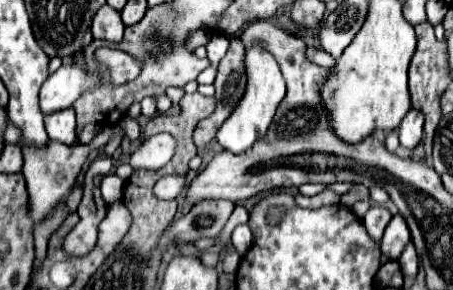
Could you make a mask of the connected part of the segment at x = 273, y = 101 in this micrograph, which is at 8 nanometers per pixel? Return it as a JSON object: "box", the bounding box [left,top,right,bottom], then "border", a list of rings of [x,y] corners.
{"box":[217,47,285,153],"border":[[[251,47],[247,51],[245,65],[247,65],[247,77],[249,77],[247,91],[245,91],[241,103],[237,105],[237,109],[231,113],[231,117],[217,131],[219,145],[231,153],[245,153],[247,149],[251,149],[255,145],[257,135],[259,135],[259,139],[265,137],[265,133],[275,117],[275,111],[285,97],[285,81],[281,77],[279,63],[271,57],[271,53],[267,53],[261,47]]]}

